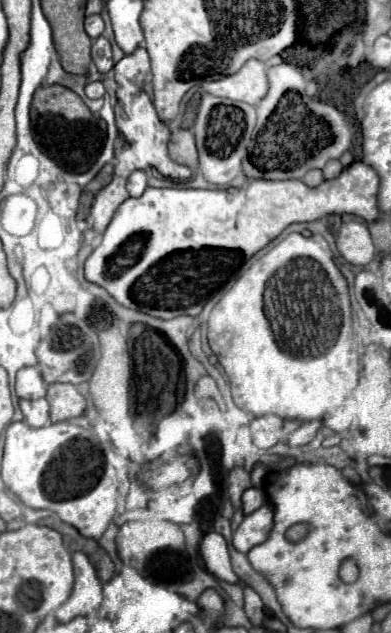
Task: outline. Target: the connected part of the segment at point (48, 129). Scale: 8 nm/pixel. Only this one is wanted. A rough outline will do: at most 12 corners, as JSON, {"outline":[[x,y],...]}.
{"outline":[[63,85],[35,91],[31,125],[63,169],[87,171],[105,123]]}

